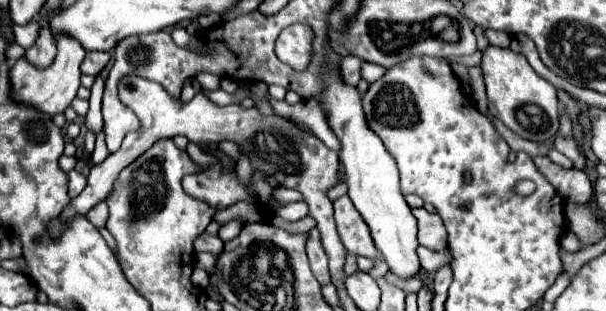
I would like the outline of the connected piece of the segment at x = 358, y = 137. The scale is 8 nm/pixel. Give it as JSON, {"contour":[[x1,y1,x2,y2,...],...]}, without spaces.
{"contour":[[327,43,327,51,331,53,331,77,327,85,327,93,319,97,323,103,329,125,339,137,343,149,339,153,341,163,345,165,345,183,349,187,349,197,355,203,357,211,365,219,365,223,371,229,371,237,379,253,389,265,389,271,401,279,411,279,419,273,419,255,417,255,417,221,411,213,411,207,407,205,401,189,399,189,399,171,395,165,395,159,391,153,387,153,383,141,367,129,367,121,363,119,361,109,361,95,355,87,349,87,341,81,337,73,339,57,335,57,331,45]]}

